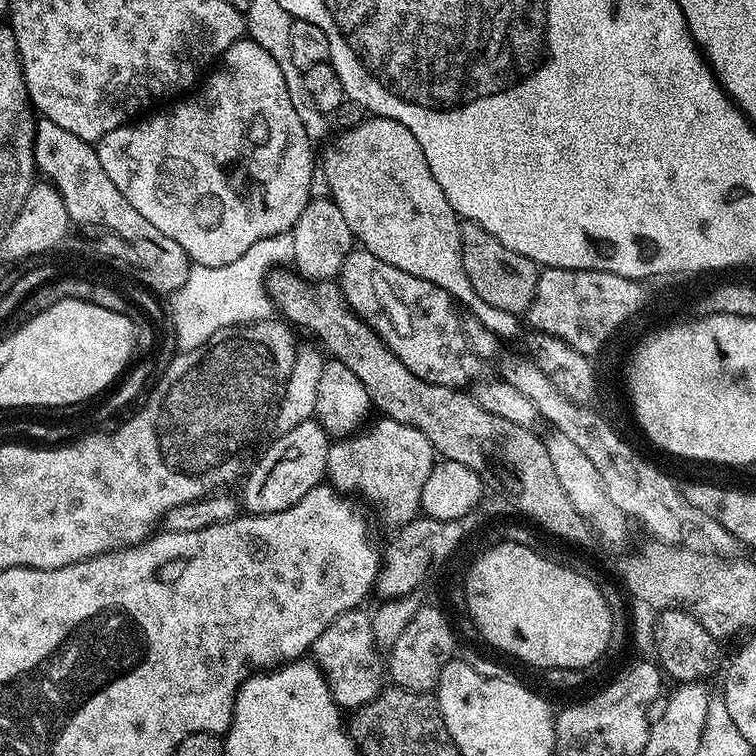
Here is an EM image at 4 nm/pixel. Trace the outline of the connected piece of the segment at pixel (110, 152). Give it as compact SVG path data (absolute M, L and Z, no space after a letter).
M250 38L227 48L215 67L203 77L199 88L200 92L193 91L177 99L169 112L153 111L148 114L153 116L145 115L110 130L95 149L102 170L106 170L106 178L118 186L122 198L126 198L150 226L162 230L166 238L174 238L174 242L186 250L193 265L213 268L242 258L254 242L281 236L295 226L298 214L302 214L314 196L314 144L302 126L302 118L298 118L294 110L278 62Z

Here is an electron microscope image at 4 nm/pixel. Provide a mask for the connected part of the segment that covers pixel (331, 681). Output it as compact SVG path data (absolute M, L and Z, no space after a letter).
M353 610L338 614L338 618L334 618L322 634L318 634L312 643L310 656L324 673L332 700L341 709L358 709L386 687L386 660L374 642L372 621L367 611Z

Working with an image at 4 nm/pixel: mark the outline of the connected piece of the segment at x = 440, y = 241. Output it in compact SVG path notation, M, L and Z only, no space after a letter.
M370 116L358 126L337 133L336 136L324 152L320 172L327 193L340 209L353 239L377 258L389 262L392 268L434 282L440 289L446 290L455 303L469 311L472 304L476 304L478 294L475 294L465 267L462 266L461 223L456 212L446 202L442 188L430 173L425 154L414 134L393 119Z

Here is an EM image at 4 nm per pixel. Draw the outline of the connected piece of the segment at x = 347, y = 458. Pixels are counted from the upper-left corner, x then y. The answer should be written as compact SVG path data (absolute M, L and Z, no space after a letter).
M376 419L380 420L367 425L368 432L357 431L355 434L333 439L329 443L326 454L326 480L341 494L365 496L380 511L380 516L386 523L403 526L417 519L422 486L426 486L426 478L430 478L430 470L433 464L437 463L438 456L426 434L422 434L422 430L414 430L414 426L406 426L397 420Z

